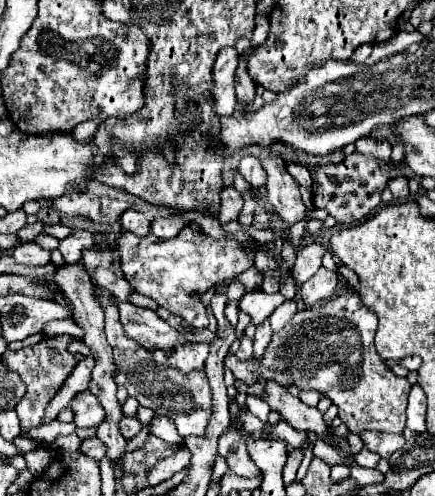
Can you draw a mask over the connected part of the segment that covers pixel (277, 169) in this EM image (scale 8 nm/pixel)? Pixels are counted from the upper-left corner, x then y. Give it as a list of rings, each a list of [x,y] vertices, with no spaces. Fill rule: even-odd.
[[[276,157],[262,161],[262,167],[268,175],[266,191],[268,191],[268,201],[272,205],[272,211],[284,221],[286,227],[304,219],[325,220],[328,217],[325,209],[314,209],[308,213],[306,207],[302,205],[300,187],[294,178],[286,173],[284,165],[286,163]]]

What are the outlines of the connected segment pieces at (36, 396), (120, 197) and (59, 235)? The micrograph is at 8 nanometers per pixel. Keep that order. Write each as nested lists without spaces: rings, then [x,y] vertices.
[[[56,335],[50,339],[44,339],[40,343],[36,343],[34,347],[24,347],[18,351],[6,351],[2,355],[4,363],[8,363],[8,367],[16,373],[20,373],[22,381],[26,383],[28,391],[24,395],[24,399],[20,401],[20,407],[16,407],[18,419],[22,423],[22,433],[28,433],[32,427],[40,427],[42,425],[42,417],[44,417],[44,409],[50,403],[50,399],[58,393],[58,389],[64,385],[66,377],[70,375],[70,371],[76,367],[76,363],[82,359],[82,355],[72,355],[68,351],[68,345],[76,341],[70,335]]]
[[[98,183],[96,187],[88,187],[84,195],[68,195],[68,199],[56,199],[56,203],[46,203],[48,207],[64,213],[64,215],[84,215],[94,223],[116,223],[126,209],[136,209],[144,213],[148,219],[156,215],[168,215],[164,207],[148,207],[142,199],[128,195],[126,191],[108,187]]]
[[[46,225],[44,227],[44,231],[42,231],[44,235],[52,235],[52,237],[56,237],[56,239],[64,239],[64,237],[68,237],[68,235],[72,235],[74,233],[74,229],[70,229],[70,227],[66,227],[66,225]]]

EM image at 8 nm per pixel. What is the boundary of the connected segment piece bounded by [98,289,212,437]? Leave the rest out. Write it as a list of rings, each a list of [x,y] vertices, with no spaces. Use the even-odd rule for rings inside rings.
[[[98,289],[98,291],[100,291],[100,295],[104,295],[102,309],[106,313],[106,335],[108,335],[108,343],[112,347],[112,357],[116,363],[116,373],[114,373],[116,385],[126,387],[128,397],[136,399],[142,407],[152,409],[156,415],[170,417],[182,437],[204,435],[208,415],[212,413],[212,399],[210,399],[212,391],[208,387],[208,379],[204,379],[204,371],[184,373],[176,367],[158,365],[152,359],[152,353],[148,349],[144,349],[142,345],[138,345],[134,339],[130,339],[124,333],[122,323],[116,315],[116,307],[110,305],[114,297],[104,289]]]

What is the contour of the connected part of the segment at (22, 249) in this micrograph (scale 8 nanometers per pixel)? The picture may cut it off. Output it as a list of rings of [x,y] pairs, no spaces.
[[[26,243],[26,245],[18,245],[12,251],[12,257],[16,259],[16,263],[20,265],[48,265],[50,263],[50,251],[42,249],[36,243]]]

